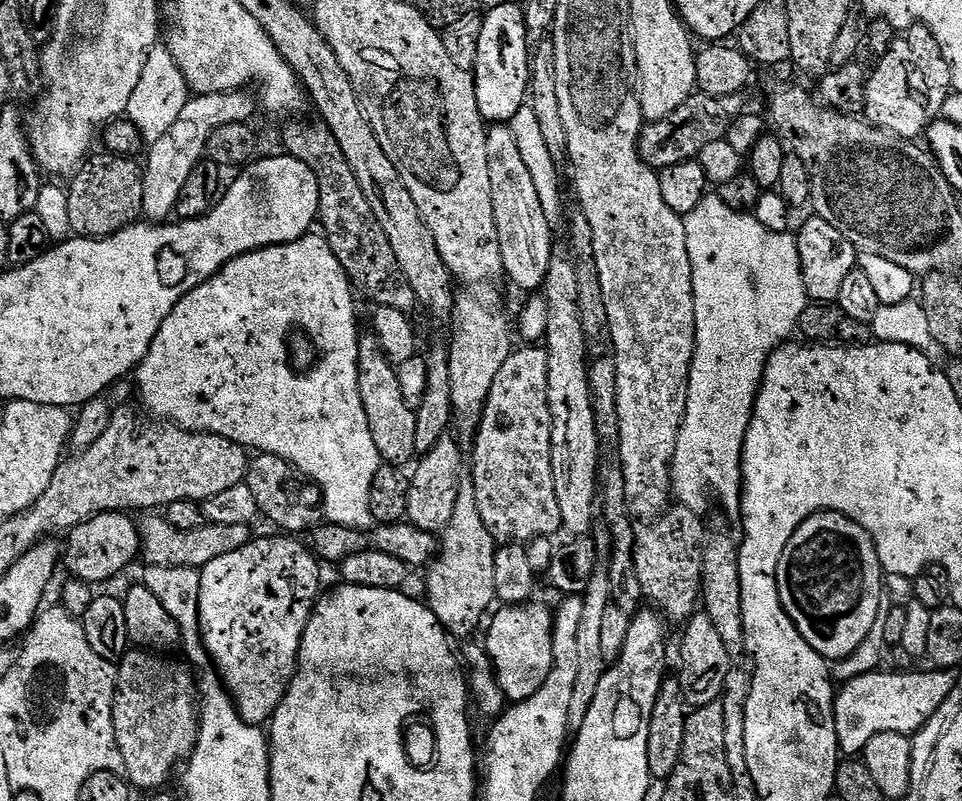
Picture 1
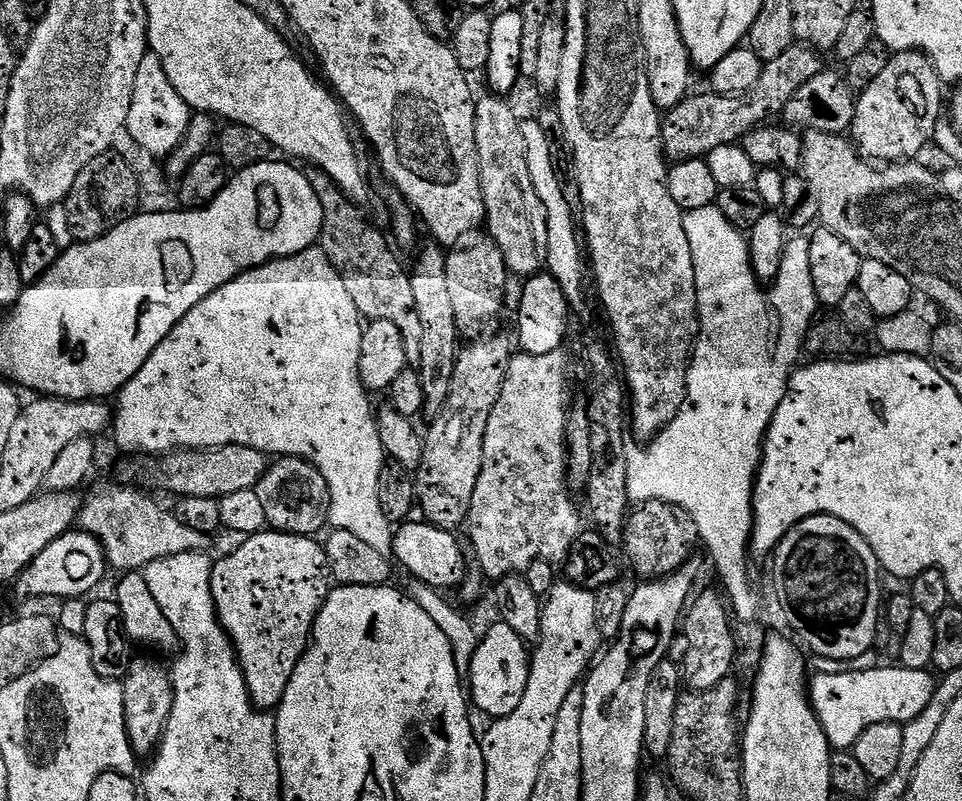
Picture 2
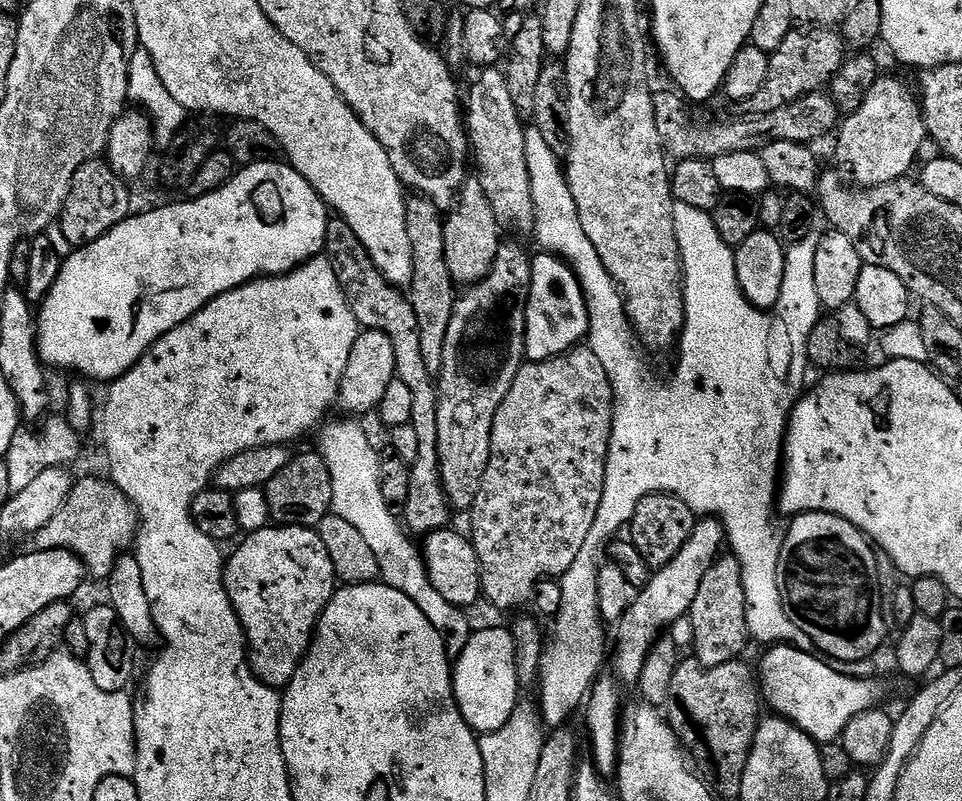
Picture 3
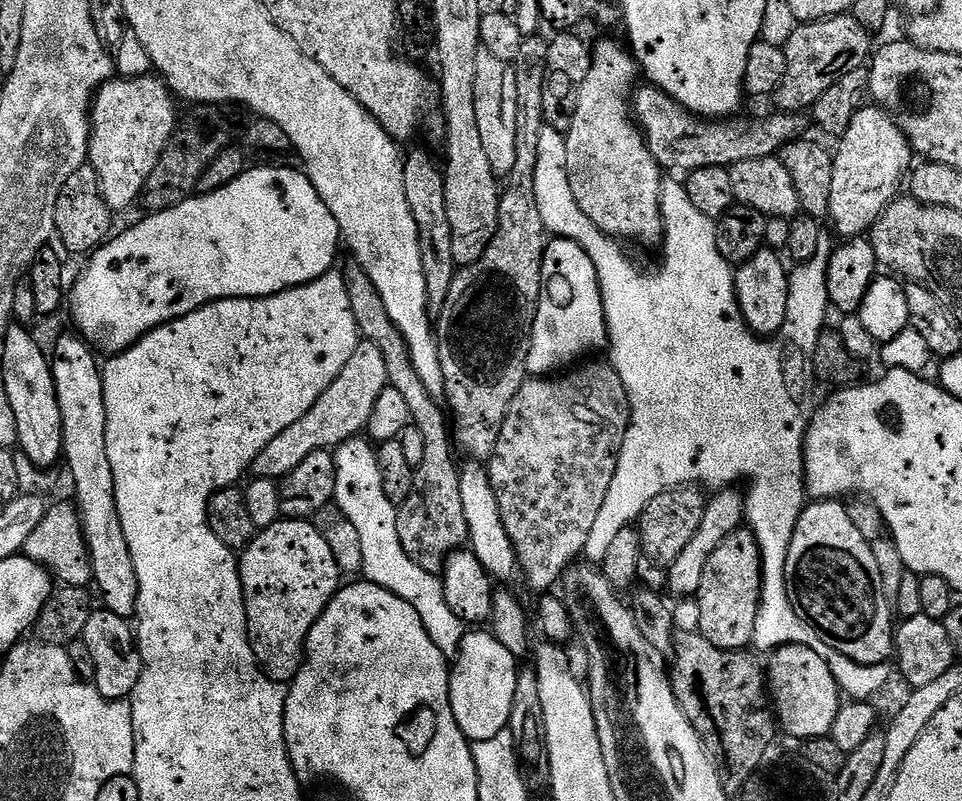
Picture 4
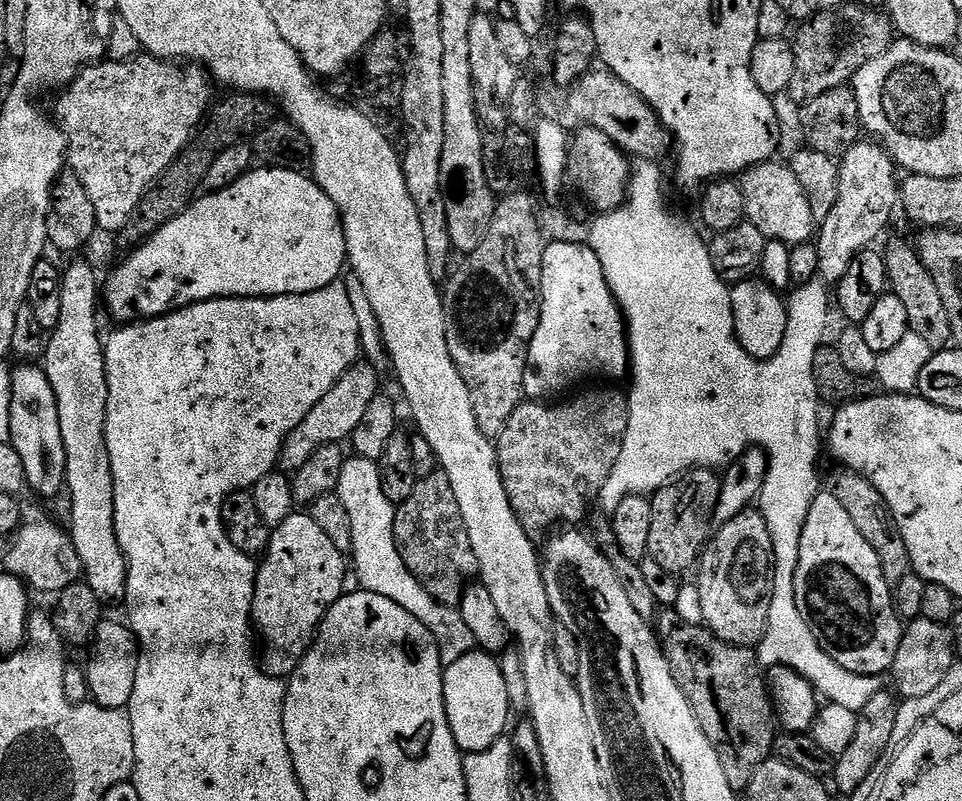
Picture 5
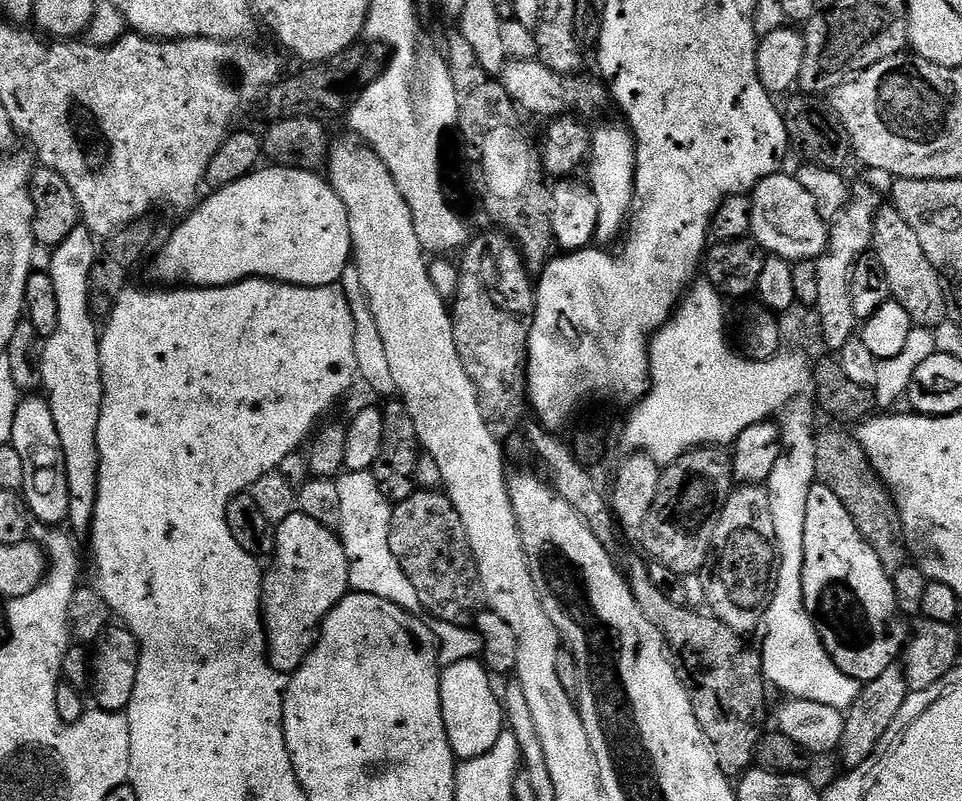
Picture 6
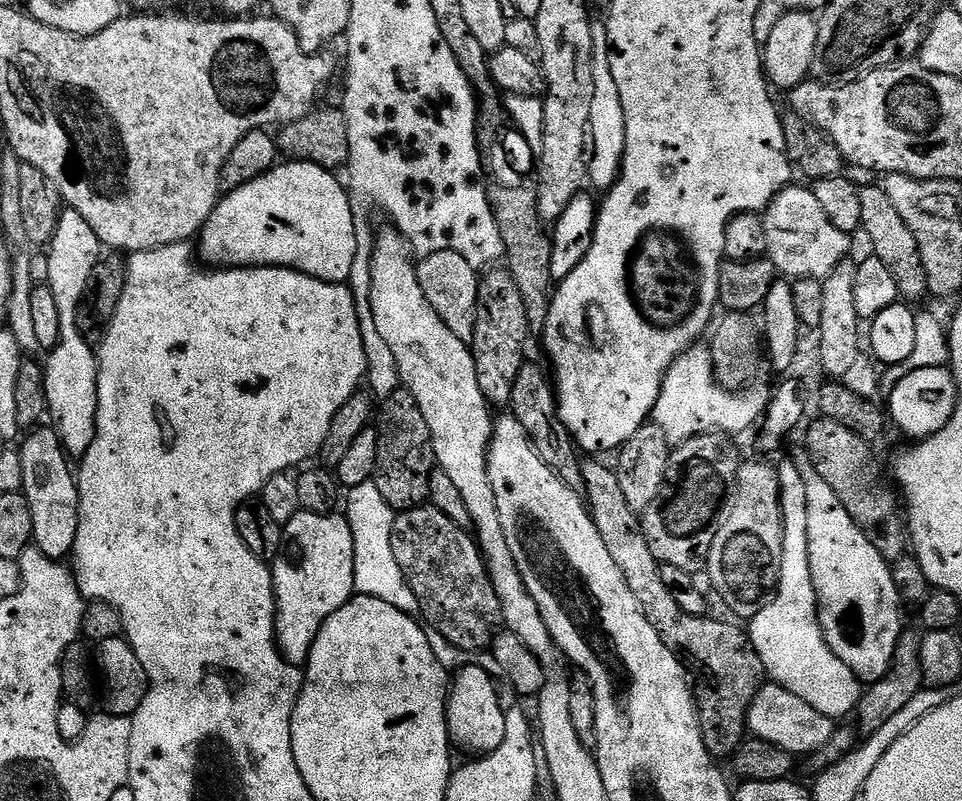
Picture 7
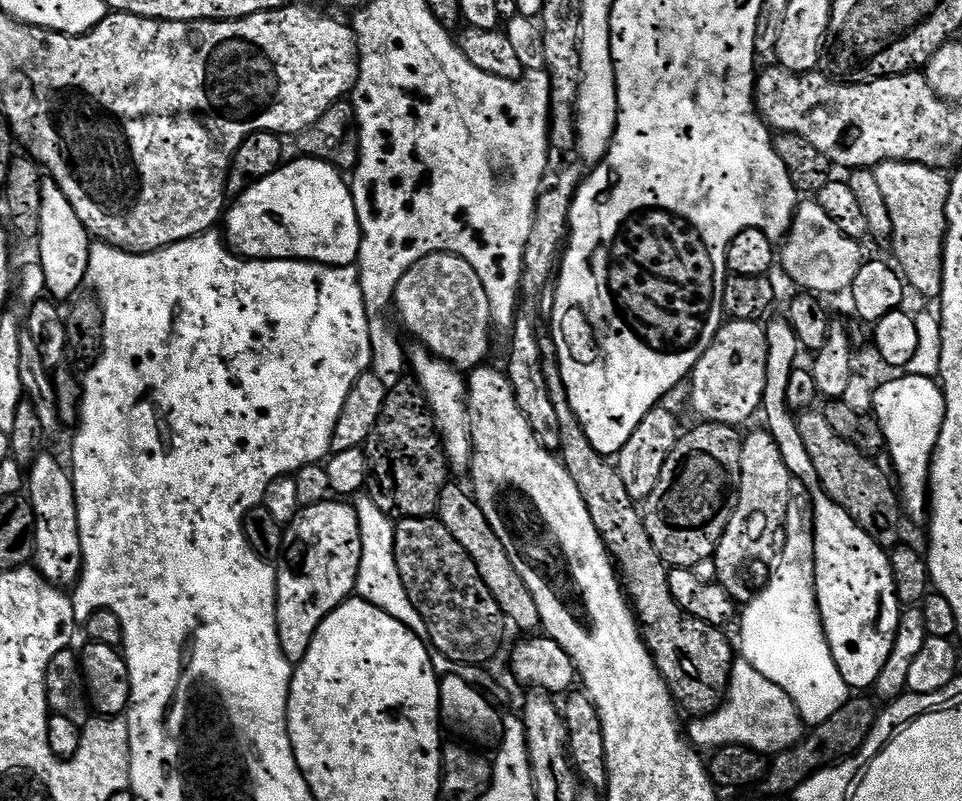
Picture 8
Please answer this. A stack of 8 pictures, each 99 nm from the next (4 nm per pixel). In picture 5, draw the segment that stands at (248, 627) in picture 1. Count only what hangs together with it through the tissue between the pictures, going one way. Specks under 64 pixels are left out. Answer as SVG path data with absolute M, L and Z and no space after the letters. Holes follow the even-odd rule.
M293 511L291 516L286 518L271 533L268 541L268 550L264 553L256 569L256 589L252 599L252 622L255 635L264 643L262 648L262 667L267 676L279 676L287 678L292 675L302 662L316 638L316 630L320 627L328 609L334 601L345 595L344 579L350 576L350 568L346 563L345 553L330 542L330 537L318 527L318 522L310 514L303 511Z

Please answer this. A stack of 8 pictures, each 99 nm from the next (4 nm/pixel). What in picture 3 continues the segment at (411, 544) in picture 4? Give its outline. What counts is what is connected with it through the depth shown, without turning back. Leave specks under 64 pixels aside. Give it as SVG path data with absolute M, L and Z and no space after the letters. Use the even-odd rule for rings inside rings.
M339 218L329 219L324 247L328 261L334 266L334 274L338 274L338 282L346 294L357 325L364 330L378 330L386 334L390 342L394 342L396 379L406 382L410 390L411 424L418 433L418 458L414 458L410 466L410 494L402 509L402 520L413 537L429 536L431 532L453 523L454 509L446 498L438 458L438 384L430 370L426 370L426 361L422 359L422 334L418 334L418 318L412 309L411 299L405 293L403 296L400 293L403 291L391 284L380 273L378 266L374 266L368 251L362 242L358 242L358 234L350 230L347 222Z

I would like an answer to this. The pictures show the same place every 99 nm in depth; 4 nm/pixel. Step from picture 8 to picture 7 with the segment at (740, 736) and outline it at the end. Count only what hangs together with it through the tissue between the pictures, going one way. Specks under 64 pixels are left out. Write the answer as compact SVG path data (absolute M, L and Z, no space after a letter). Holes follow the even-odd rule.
M768 682L757 691L756 697L748 707L746 728L755 739L765 740L778 746L792 753L793 757L804 758L830 742L834 731L834 720L833 717L814 710L810 702L802 702L798 694L786 690L780 684Z

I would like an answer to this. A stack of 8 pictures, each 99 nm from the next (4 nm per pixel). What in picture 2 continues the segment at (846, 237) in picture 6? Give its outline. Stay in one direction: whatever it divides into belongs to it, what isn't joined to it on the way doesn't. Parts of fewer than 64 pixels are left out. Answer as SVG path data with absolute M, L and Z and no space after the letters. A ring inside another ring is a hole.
M897 52L886 62L886 70L882 70L882 74L878 74L878 78L874 78L874 82L870 82L870 86L866 86L866 90L859 93L856 101L856 113L852 119L852 126L850 129L850 139L856 145L861 156L867 158L872 162L912 162L917 159L916 156L924 147L929 147L932 144L932 135L934 134L934 126L942 119L942 112L940 112L940 88L942 89L942 81L936 72L932 61L924 55L923 52Z

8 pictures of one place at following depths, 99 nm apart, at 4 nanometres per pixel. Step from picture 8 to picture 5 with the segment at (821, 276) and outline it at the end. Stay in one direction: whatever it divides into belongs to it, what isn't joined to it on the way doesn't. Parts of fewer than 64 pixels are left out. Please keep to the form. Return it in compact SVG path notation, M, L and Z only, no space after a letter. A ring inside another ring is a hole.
M787 163L753 164L739 177L738 183L744 199L744 214L747 223L758 226L769 240L777 240L789 246L807 244L814 236L814 221L810 214L810 202L802 194L798 178L794 178Z

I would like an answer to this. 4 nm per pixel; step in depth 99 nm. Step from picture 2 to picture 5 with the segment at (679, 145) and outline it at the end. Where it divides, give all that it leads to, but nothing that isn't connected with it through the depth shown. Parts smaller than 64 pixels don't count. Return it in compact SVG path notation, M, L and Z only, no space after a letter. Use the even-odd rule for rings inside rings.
M841 2L828 12L805 19L796 32L794 50L794 78L790 78L787 99L807 102L826 94L826 90L843 88L866 62L878 58L891 46L894 29L891 19L883 11L869 10L863 3Z

